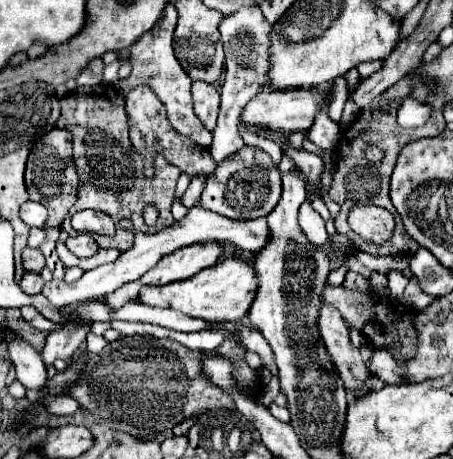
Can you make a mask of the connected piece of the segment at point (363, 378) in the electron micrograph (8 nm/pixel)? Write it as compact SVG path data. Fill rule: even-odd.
M324 301L322 309L318 311L318 333L322 335L322 343L344 385L354 395L364 395L368 389L372 389L374 379L370 377L360 351L348 337L348 325L344 323L342 315Z

